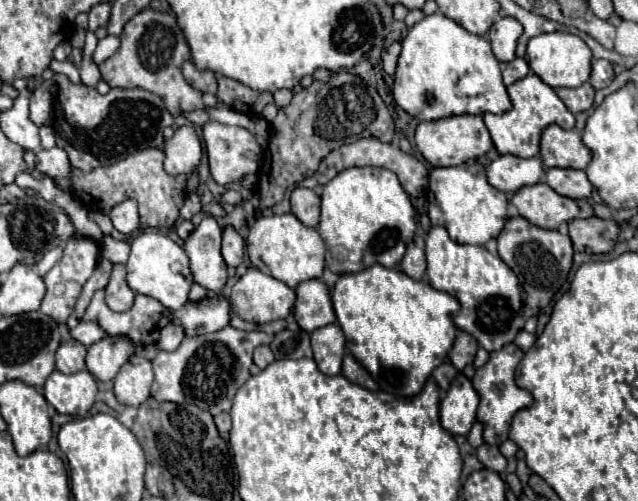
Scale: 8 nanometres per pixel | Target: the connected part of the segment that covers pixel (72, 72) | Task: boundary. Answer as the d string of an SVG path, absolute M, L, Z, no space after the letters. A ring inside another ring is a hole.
M51 60L51 70L55 72L61 72L65 74L73 84L81 84L81 78L79 78L79 70L71 64L71 62L59 62L59 60Z

